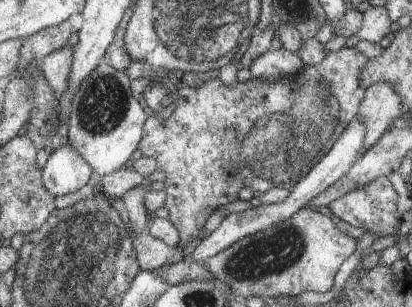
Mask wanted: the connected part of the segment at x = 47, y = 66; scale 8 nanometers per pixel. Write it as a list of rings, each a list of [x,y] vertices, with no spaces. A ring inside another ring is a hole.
[[[66,44],[42,58],[41,71],[58,99],[67,89],[67,82],[71,75],[71,64],[74,62],[73,54],[74,51],[70,45]]]

